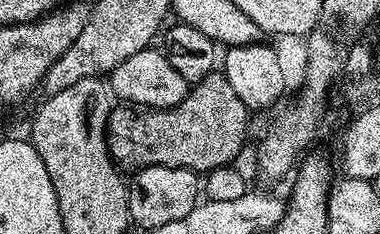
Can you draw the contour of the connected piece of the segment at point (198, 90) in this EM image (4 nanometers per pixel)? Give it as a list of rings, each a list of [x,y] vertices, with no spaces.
[[[214,71],[196,82],[186,97],[169,109],[140,109],[125,103],[110,108],[107,140],[113,160],[122,170],[162,165],[192,169],[204,175],[236,162],[249,133],[249,117],[251,111],[235,95],[224,72]]]

